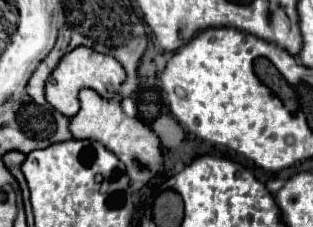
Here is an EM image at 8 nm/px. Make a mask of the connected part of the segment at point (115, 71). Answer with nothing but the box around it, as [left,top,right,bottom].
[45,46,125,118]

